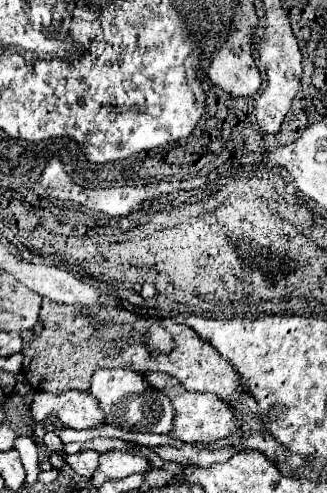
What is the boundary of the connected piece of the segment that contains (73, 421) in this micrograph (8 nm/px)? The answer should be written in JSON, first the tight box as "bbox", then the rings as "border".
{"bbox":[31,390,105,430],"border":[[[77,390],[65,394],[37,392],[31,412],[35,420],[47,420],[51,412],[57,412],[57,420],[73,430],[89,430],[105,424],[105,414],[101,412],[99,402],[91,394]]]}

